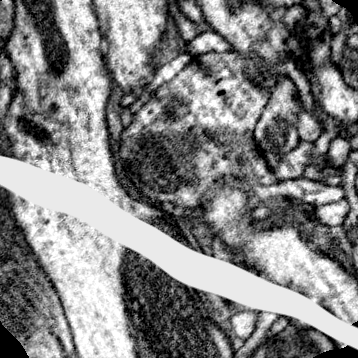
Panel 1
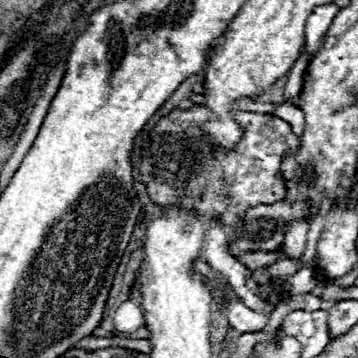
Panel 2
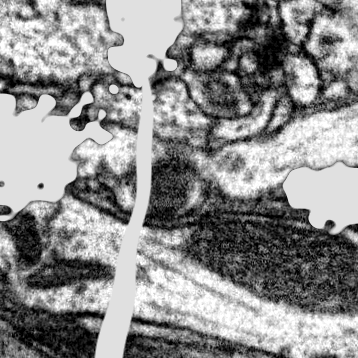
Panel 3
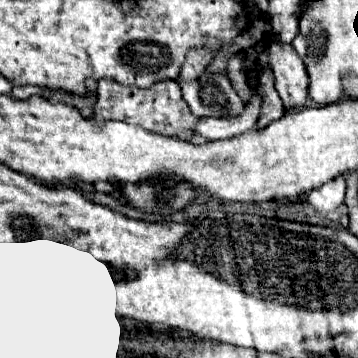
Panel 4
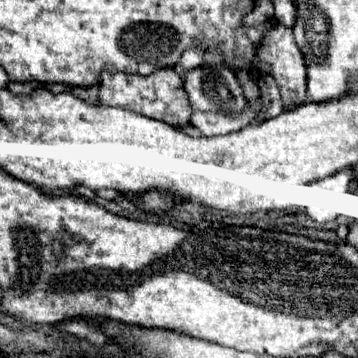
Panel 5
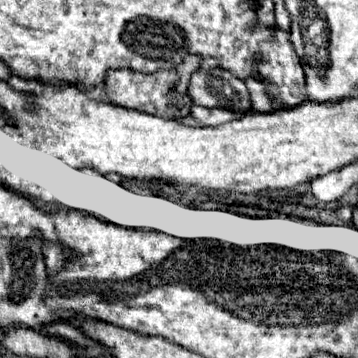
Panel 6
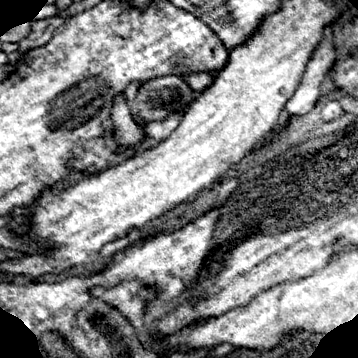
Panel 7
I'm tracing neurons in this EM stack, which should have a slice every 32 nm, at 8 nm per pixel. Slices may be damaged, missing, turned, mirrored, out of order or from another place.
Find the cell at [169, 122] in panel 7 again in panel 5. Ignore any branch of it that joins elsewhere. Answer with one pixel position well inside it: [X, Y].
[209, 125]

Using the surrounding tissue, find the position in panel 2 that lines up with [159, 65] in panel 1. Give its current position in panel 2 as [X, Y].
[245, 93]

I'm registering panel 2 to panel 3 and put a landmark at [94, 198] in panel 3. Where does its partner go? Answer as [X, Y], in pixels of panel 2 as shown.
[180, 97]

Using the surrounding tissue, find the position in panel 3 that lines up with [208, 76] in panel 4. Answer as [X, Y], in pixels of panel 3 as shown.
[217, 77]

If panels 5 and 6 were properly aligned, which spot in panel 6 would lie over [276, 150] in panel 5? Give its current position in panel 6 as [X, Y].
[281, 141]

